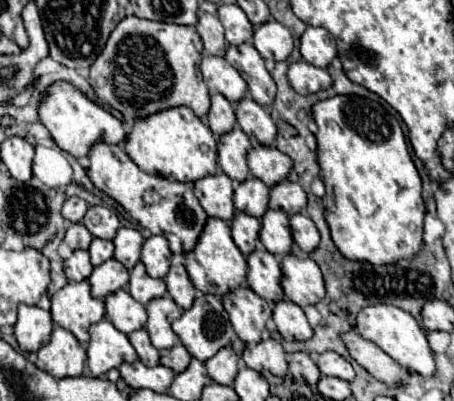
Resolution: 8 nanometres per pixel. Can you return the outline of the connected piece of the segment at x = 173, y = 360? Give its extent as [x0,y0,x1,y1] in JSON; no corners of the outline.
[161,343,191,373]

